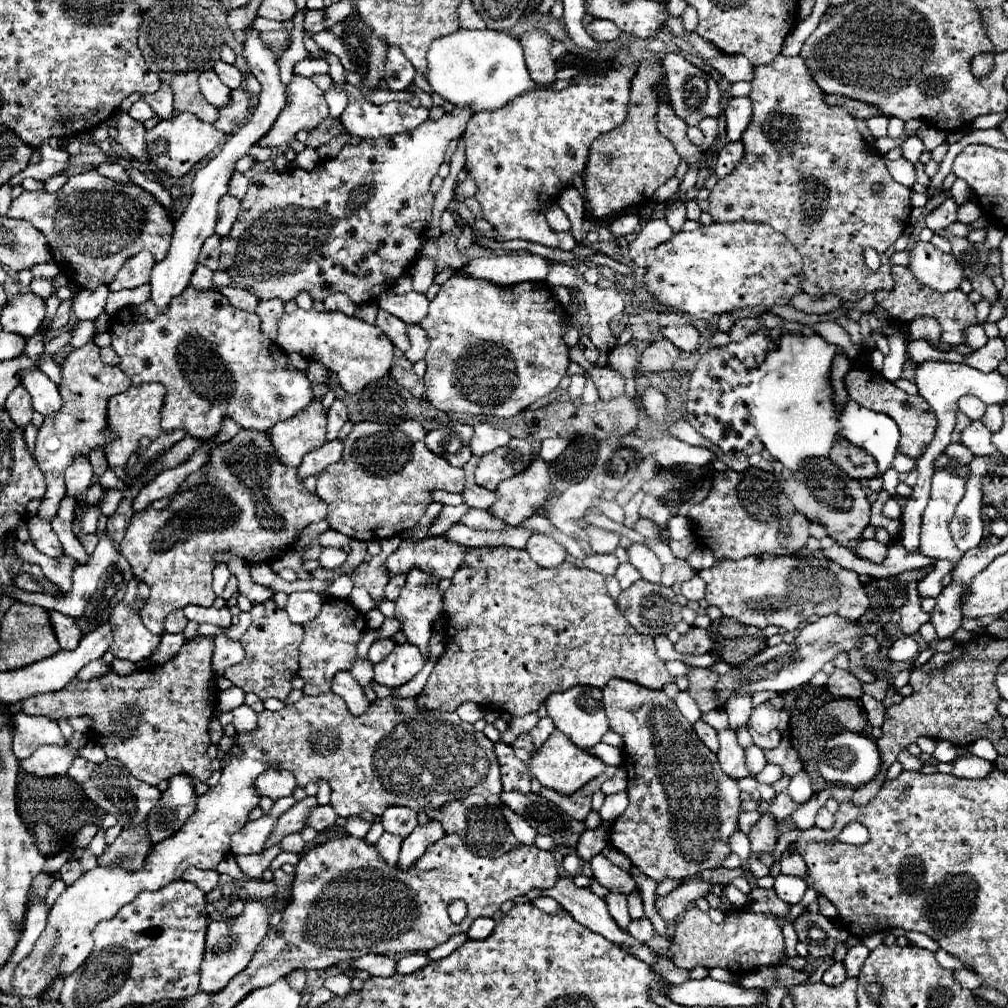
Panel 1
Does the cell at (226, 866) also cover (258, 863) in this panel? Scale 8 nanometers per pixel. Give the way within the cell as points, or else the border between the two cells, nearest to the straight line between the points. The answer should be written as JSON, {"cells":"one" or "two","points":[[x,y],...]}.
{"cells":"two","points":[[234,855],[234,858],[240,869],[243,871],[245,878]]}

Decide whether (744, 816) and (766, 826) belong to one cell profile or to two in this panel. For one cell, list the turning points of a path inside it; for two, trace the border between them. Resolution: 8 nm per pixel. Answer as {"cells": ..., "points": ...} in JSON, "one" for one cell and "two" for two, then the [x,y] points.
{"cells":"two","points":[[748,834],[750,833],[750,830],[756,825],[756,822],[759,821],[762,815]]}

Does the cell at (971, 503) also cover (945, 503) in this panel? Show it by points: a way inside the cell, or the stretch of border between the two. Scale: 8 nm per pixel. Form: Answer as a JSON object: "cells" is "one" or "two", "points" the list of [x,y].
{"cells":"two","points":[[962,552],[953,541],[953,536],[949,531],[949,523],[955,514],[959,501],[965,496],[966,478]]}

